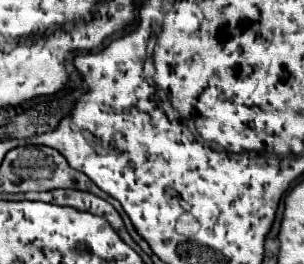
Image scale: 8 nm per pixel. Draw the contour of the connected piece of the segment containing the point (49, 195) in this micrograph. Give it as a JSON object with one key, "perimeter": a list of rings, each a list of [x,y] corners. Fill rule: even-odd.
{"perimeter":[[[50,190],[50,192],[30,192],[28,200],[40,200],[48,204],[58,204],[58,206],[72,206],[82,212],[92,212],[96,216],[102,216],[110,222],[110,226],[118,232],[124,228],[124,222],[120,214],[114,210],[112,204],[106,200],[90,194],[90,192],[80,192],[80,190]]]}

